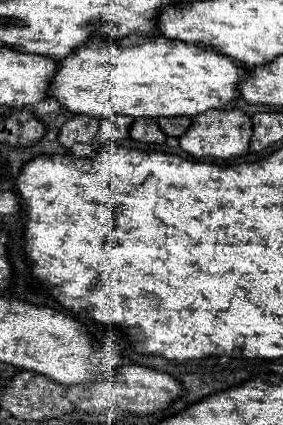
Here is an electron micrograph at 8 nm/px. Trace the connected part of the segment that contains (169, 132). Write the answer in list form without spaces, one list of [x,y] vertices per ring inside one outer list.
[[[186,116],[160,118],[160,120],[158,120],[158,126],[162,128],[162,132],[164,132],[166,136],[176,136],[176,138],[180,138],[180,136],[186,132],[186,128],[190,126],[190,118],[186,118]]]

